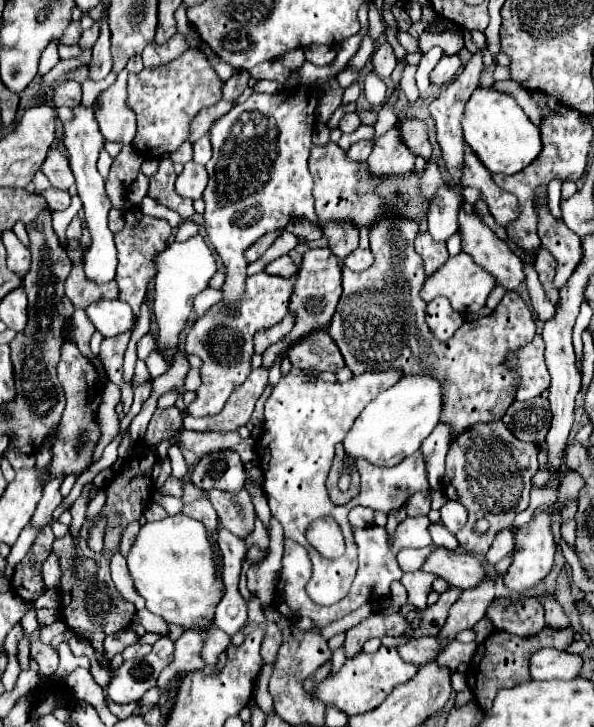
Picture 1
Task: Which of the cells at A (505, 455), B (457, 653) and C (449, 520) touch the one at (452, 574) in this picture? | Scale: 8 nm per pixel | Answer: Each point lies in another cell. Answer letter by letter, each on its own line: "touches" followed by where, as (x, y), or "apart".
A: touches (469, 552)
B: apart
C: apart

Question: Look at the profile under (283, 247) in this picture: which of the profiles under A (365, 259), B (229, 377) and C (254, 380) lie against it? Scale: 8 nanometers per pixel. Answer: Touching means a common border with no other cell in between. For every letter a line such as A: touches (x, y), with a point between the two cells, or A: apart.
A: apart
B: touches (255, 273)
C: apart

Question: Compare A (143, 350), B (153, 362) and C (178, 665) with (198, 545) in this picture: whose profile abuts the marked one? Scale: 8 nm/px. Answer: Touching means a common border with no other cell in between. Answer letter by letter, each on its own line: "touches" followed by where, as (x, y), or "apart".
A: apart
B: apart
C: touches (196, 628)

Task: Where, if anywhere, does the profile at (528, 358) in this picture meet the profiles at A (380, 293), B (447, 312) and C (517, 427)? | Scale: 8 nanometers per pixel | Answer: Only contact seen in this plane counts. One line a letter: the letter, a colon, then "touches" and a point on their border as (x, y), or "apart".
A: touches (512, 370)
B: apart
C: touches (530, 398)

